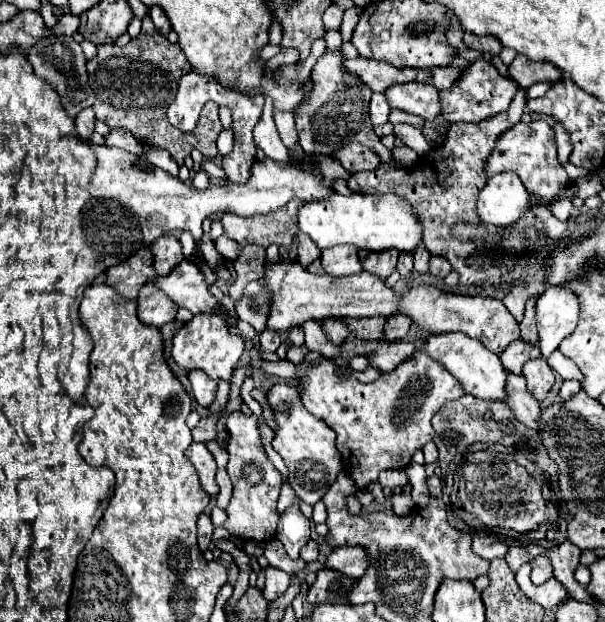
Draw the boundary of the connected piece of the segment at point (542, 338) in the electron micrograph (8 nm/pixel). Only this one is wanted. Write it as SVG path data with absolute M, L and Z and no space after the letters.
M550 286L536 302L536 328L538 328L538 348L544 358L548 358L560 342L572 334L578 324L580 310L576 296L560 286Z

